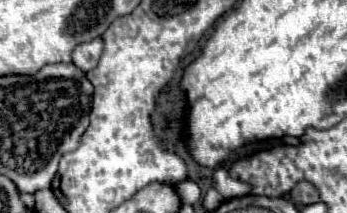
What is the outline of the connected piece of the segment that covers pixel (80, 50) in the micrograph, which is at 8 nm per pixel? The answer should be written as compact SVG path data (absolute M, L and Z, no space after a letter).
M95 37L93 41L87 41L87 43L79 43L79 47L75 47L73 51L73 63L83 69L83 71L91 71L97 67L99 63L99 57L103 53L103 39L101 37Z

